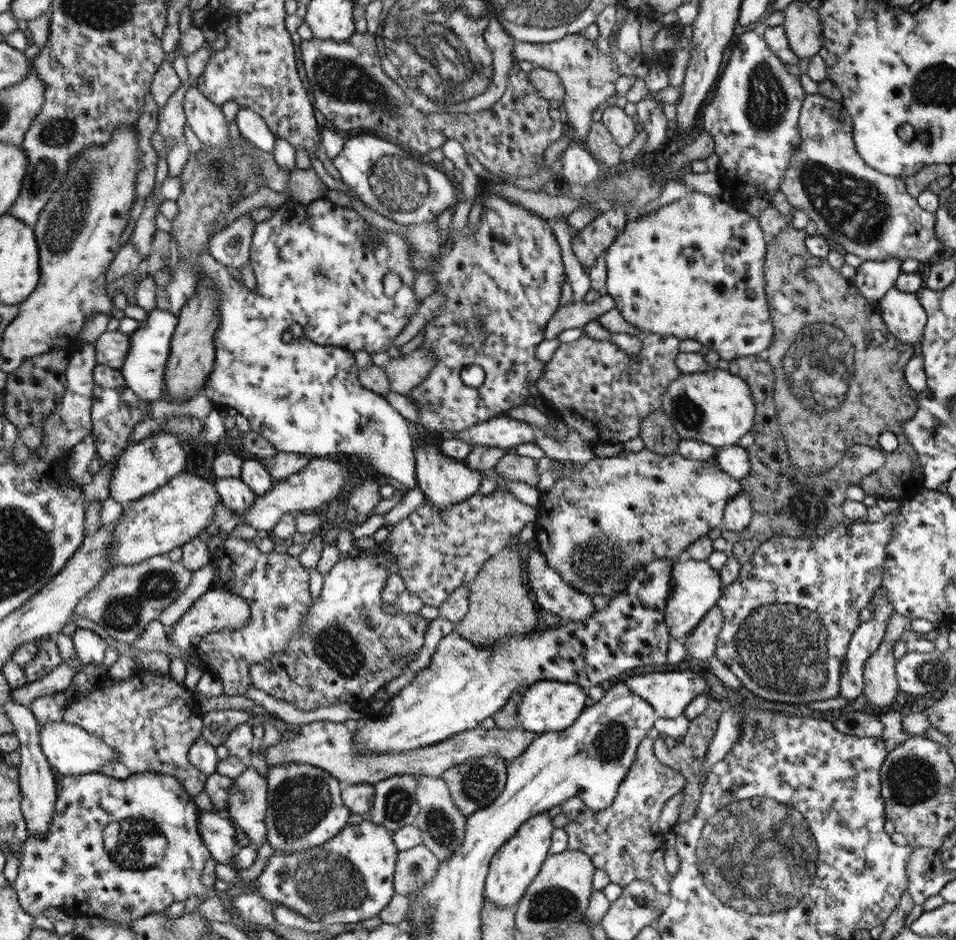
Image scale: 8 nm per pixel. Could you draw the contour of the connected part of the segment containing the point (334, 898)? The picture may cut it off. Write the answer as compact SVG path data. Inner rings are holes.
M368 819L360 824L347 825L335 836L320 847L311 850L280 853L274 851L268 864L258 878L247 886L233 887L223 894L237 896L242 894L260 895L272 905L281 905L294 910L310 922L329 924L349 924L379 917L379 913L388 906L396 894L394 889L395 864L398 847L394 844L392 832Z

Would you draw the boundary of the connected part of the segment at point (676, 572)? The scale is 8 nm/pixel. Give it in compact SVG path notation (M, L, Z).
M682 558L672 564L671 595L668 597L666 605L666 624L670 631L670 638L684 642L684 637L688 637L706 613L718 602L722 592L722 579L719 572L714 570L705 560L694 560L692 558Z

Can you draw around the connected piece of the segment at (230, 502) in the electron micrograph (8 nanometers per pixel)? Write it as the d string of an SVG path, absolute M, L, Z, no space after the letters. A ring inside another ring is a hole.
M232 476L219 478L215 486L226 505L240 517L244 517L248 509L254 505L256 494L252 491L251 485L248 485L241 478Z

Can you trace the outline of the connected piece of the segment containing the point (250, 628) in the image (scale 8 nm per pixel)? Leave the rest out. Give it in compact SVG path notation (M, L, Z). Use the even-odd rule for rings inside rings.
M232 535L227 536L216 548L213 559L216 560L216 574L218 574L214 588L232 592L235 596L242 596L250 605L251 618L248 619L248 623L244 623L244 626L236 629L210 631L203 637L195 651L199 660L206 664L207 670L216 673L222 680L224 693L232 696L244 695L248 687L253 684L250 674L252 664L274 657L280 651L284 651L284 647L288 647L292 635L300 636L300 633L304 633L300 619L304 619L313 601L311 588L308 588L308 570L298 562L298 558L288 553L275 553L273 550L262 553L256 543Z

